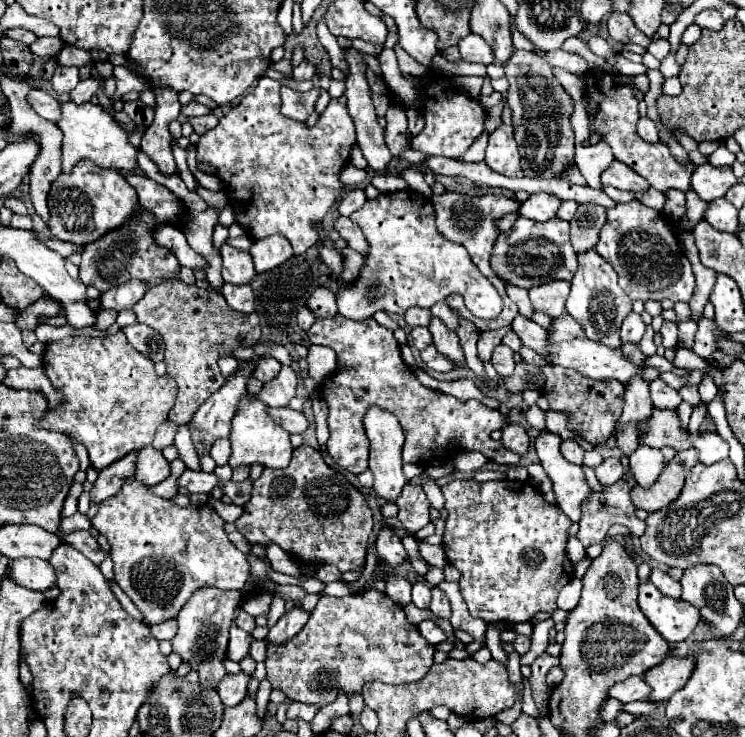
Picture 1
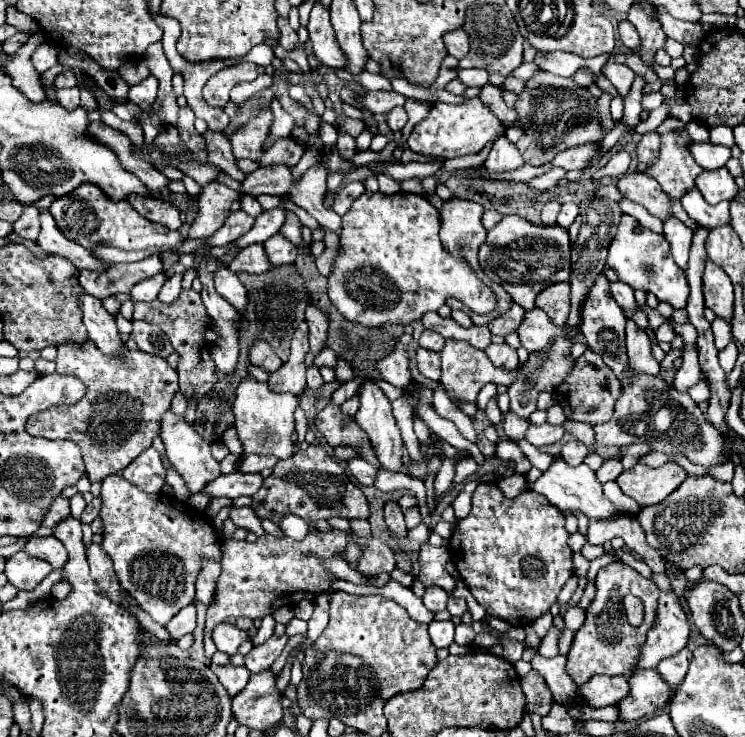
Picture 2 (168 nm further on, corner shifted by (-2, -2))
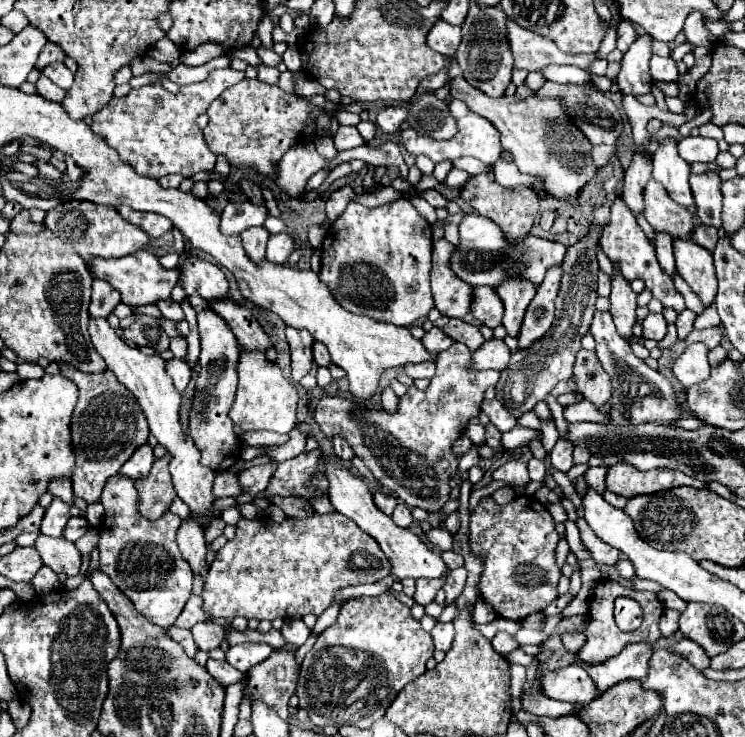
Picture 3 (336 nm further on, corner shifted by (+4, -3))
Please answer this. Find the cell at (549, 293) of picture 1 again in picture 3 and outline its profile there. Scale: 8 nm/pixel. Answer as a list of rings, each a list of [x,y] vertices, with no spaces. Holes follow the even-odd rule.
[[[562,266],[550,268],[550,272],[546,272],[546,276],[544,276],[544,282],[538,286],[538,292],[526,310],[522,328],[518,332],[520,350],[524,350],[530,344],[534,344],[536,340],[540,340],[542,334],[548,332],[548,328],[552,326],[554,300],[556,300],[558,288],[560,288],[560,278],[562,278]]]

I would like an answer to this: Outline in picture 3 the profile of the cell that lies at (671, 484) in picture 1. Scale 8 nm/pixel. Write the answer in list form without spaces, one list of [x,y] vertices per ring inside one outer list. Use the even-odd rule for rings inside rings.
[[[618,462],[608,466],[608,472],[606,472],[606,488],[624,498],[638,496],[638,494],[652,494],[652,492],[676,488],[676,486],[706,488],[704,482],[668,468],[638,470],[630,462]]]

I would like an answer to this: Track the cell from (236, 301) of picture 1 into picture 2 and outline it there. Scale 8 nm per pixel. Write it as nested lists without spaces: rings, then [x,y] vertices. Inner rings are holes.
[[[222,267],[220,271],[216,271],[214,275],[214,285],[216,285],[216,291],[236,309],[236,311],[244,311],[246,305],[248,305],[248,291],[246,287],[238,281],[238,277],[228,271],[226,267]]]

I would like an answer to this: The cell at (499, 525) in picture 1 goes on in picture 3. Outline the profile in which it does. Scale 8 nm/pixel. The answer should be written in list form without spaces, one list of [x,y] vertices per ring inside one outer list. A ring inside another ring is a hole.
[[[518,496],[506,506],[482,498],[472,510],[470,548],[474,554],[484,556],[484,574],[478,588],[502,618],[522,622],[558,598],[558,580],[562,576],[554,558],[558,540],[556,522],[534,496]]]

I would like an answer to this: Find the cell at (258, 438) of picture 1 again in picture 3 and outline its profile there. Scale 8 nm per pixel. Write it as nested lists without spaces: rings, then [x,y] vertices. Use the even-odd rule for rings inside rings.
[[[240,352],[238,360],[238,392],[230,410],[230,420],[240,426],[244,432],[250,430],[274,430],[280,434],[288,434],[296,424],[296,404],[298,392],[294,384],[290,384],[278,364],[266,358],[266,352]]]

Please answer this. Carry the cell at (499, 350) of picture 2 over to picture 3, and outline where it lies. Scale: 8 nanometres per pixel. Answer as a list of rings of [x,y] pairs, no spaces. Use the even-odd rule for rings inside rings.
[[[488,340],[482,344],[482,348],[478,348],[476,352],[472,352],[472,368],[474,370],[504,370],[510,362],[510,350],[504,344],[504,340]]]

